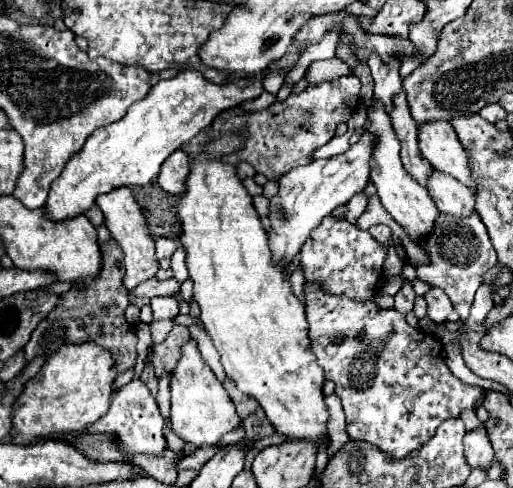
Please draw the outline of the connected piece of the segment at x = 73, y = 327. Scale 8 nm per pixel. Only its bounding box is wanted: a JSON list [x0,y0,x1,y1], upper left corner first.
[24,205,136,373]

